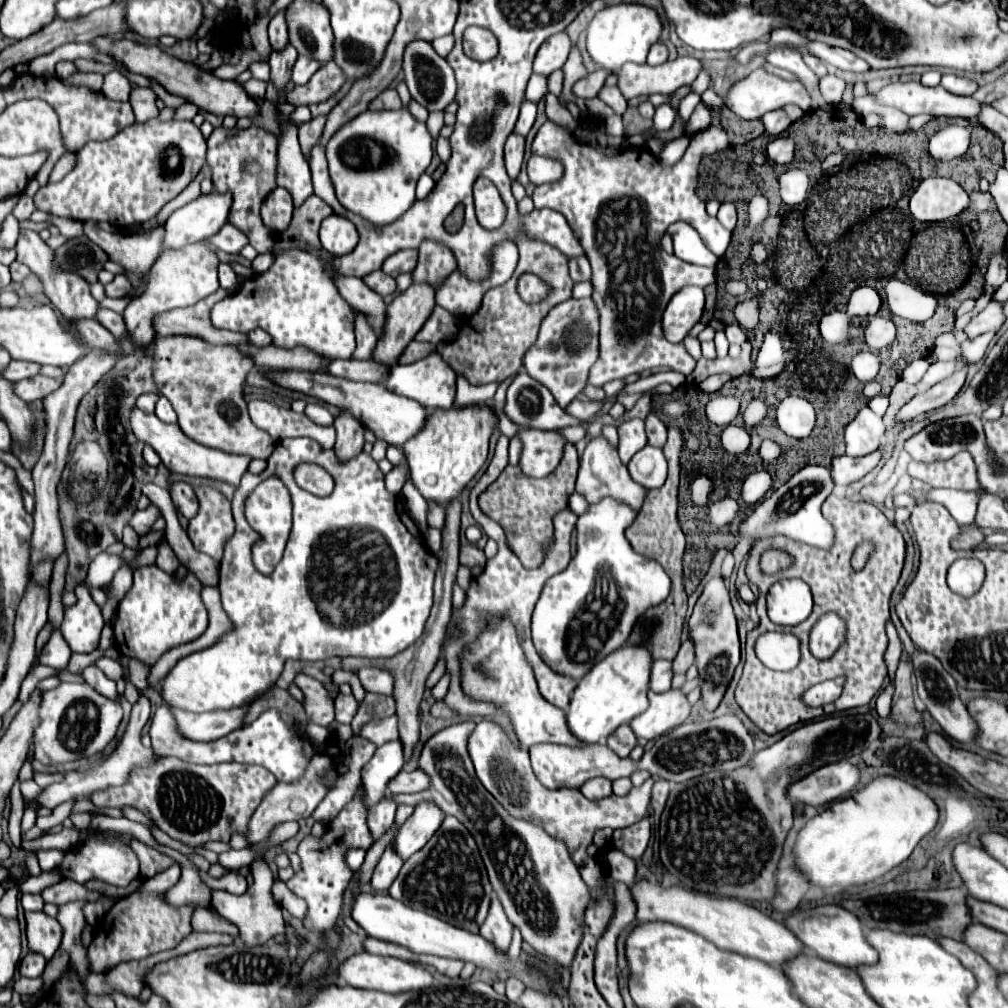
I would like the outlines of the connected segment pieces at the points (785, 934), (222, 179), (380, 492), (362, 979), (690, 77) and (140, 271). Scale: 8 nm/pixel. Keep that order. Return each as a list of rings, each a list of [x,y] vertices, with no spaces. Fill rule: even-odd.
[[[638,881],[632,889],[632,897],[638,905],[636,919],[642,921],[666,921],[676,923],[684,929],[692,929],[694,933],[700,933],[708,941],[712,941],[718,949],[740,953],[744,957],[760,959],[768,965],[784,965],[798,955],[806,953],[806,947],[800,943],[800,939],[782,923],[770,919],[768,915],[760,913],[756,907],[746,905],[738,899],[720,899],[710,897],[704,893],[688,891],[680,885],[664,889],[662,885],[652,885],[648,881]]]
[[[252,125],[250,129],[214,129],[208,137],[208,157],[212,169],[212,185],[216,193],[230,193],[232,207],[228,215],[228,223],[240,229],[250,245],[258,253],[274,251],[274,233],[268,229],[260,217],[260,205],[272,193],[276,185],[276,169],[278,169],[278,137]]]
[[[310,437],[284,439],[276,443],[268,467],[262,475],[246,473],[240,489],[232,499],[232,513],[236,521],[236,533],[226,543],[224,557],[220,561],[220,595],[222,607],[234,625],[230,633],[224,633],[212,647],[196,651],[176,663],[176,667],[164,677],[162,699],[178,709],[204,713],[204,711],[228,711],[244,707],[254,697],[272,689],[282,675],[286,659],[320,661],[330,657],[366,657],[366,659],[388,659],[414,645],[424,633],[426,619],[432,607],[432,587],[438,559],[428,551],[422,533],[404,509],[400,495],[388,493],[384,485],[384,473],[378,469],[370,455],[360,453],[358,457],[340,463],[336,453],[320,449],[318,441]],[[302,463],[320,463],[336,481],[332,495],[316,497],[306,493],[294,483],[292,469]],[[268,477],[280,477],[292,497],[292,529],[290,543],[276,569],[266,577],[254,563],[250,547],[258,541],[258,533],[246,523],[242,513],[242,495],[250,495]]]
[[[360,953],[360,955],[352,955],[350,959],[346,959],[340,969],[338,975],[350,985],[350,987],[360,987],[360,989],[376,989],[376,991],[384,991],[384,993],[406,993],[406,991],[418,991],[424,989],[428,985],[432,985],[432,975],[426,971],[426,967],[418,965],[418,963],[408,963],[396,957],[382,957],[382,955],[372,955],[372,953]]]
[[[678,57],[674,61],[666,61],[664,65],[624,65],[624,69],[616,71],[620,77],[620,91],[626,99],[638,95],[664,93],[670,95],[682,85],[692,85],[700,71],[700,61],[694,57]]]
[[[84,221],[84,235],[96,245],[104,247],[108,257],[128,269],[128,279],[134,287],[142,283],[142,277],[150,271],[152,263],[160,255],[162,229],[150,231],[146,235],[120,235],[108,233],[98,227],[98,221]]]

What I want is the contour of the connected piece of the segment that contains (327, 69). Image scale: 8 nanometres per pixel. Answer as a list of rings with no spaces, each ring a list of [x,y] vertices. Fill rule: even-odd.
[[[336,63],[322,65],[306,85],[286,91],[286,103],[294,107],[322,103],[332,95],[336,95],[344,85],[344,81],[346,81],[346,75]]]

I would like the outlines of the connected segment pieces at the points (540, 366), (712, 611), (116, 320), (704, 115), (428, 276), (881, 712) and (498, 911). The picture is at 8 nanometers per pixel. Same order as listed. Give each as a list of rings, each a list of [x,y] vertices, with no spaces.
[[[568,299],[556,305],[542,321],[538,341],[524,355],[530,377],[550,389],[556,403],[566,407],[588,385],[588,371],[598,359],[598,313],[590,299]]]
[[[722,575],[712,577],[706,583],[700,599],[696,601],[694,613],[688,621],[688,637],[696,649],[702,703],[704,703],[704,709],[712,713],[722,703],[724,693],[732,681],[734,669],[740,663],[740,641],[738,641],[738,629],[736,629],[736,615],[732,611],[732,603],[728,595],[728,583]]]
[[[98,307],[98,313],[96,313],[96,321],[102,323],[112,335],[122,335],[124,333],[124,321],[122,321],[122,315],[106,309],[106,307]]]
[[[700,103],[700,105],[694,109],[694,113],[690,115],[690,119],[688,119],[686,137],[692,139],[692,137],[704,133],[708,127],[710,127],[710,111],[706,109],[704,103]]]
[[[424,241],[418,249],[418,265],[412,271],[412,281],[438,289],[454,269],[456,259],[450,249],[436,245],[434,241]]]
[[[888,685],[888,687],[878,695],[878,699],[876,699],[876,713],[878,713],[878,717],[882,717],[882,719],[886,719],[886,717],[890,715],[892,693],[894,693],[894,689],[892,689],[892,685]]]
[[[492,899],[490,903],[490,913],[486,917],[486,921],[480,927],[480,933],[498,945],[498,949],[508,949],[510,941],[512,941],[512,931],[514,925],[510,923],[510,919],[504,913],[504,907],[498,899]]]

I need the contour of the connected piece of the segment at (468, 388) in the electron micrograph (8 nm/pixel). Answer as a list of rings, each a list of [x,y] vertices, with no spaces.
[[[464,381],[464,385],[460,385],[460,395],[454,401],[454,407],[470,407],[470,405],[478,405],[482,401],[490,401],[496,393],[498,385],[486,385],[486,387],[474,387],[468,381]]]

